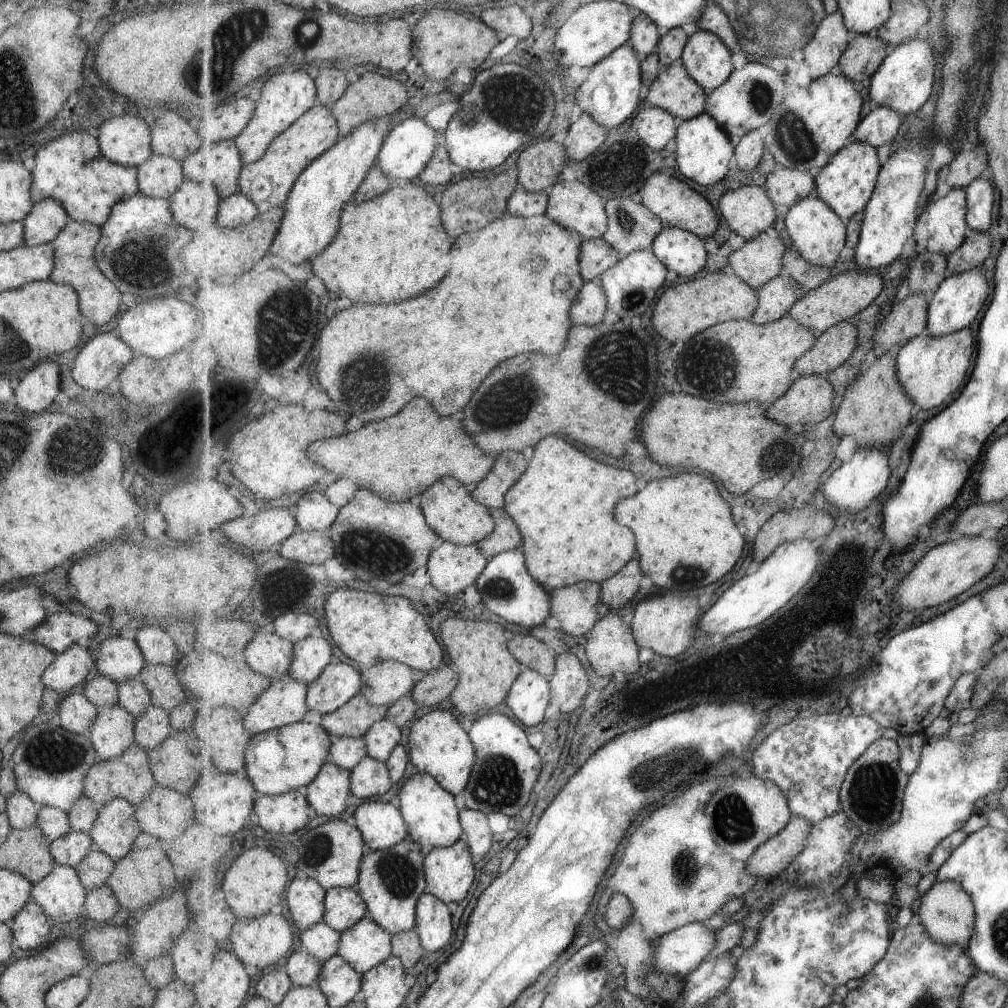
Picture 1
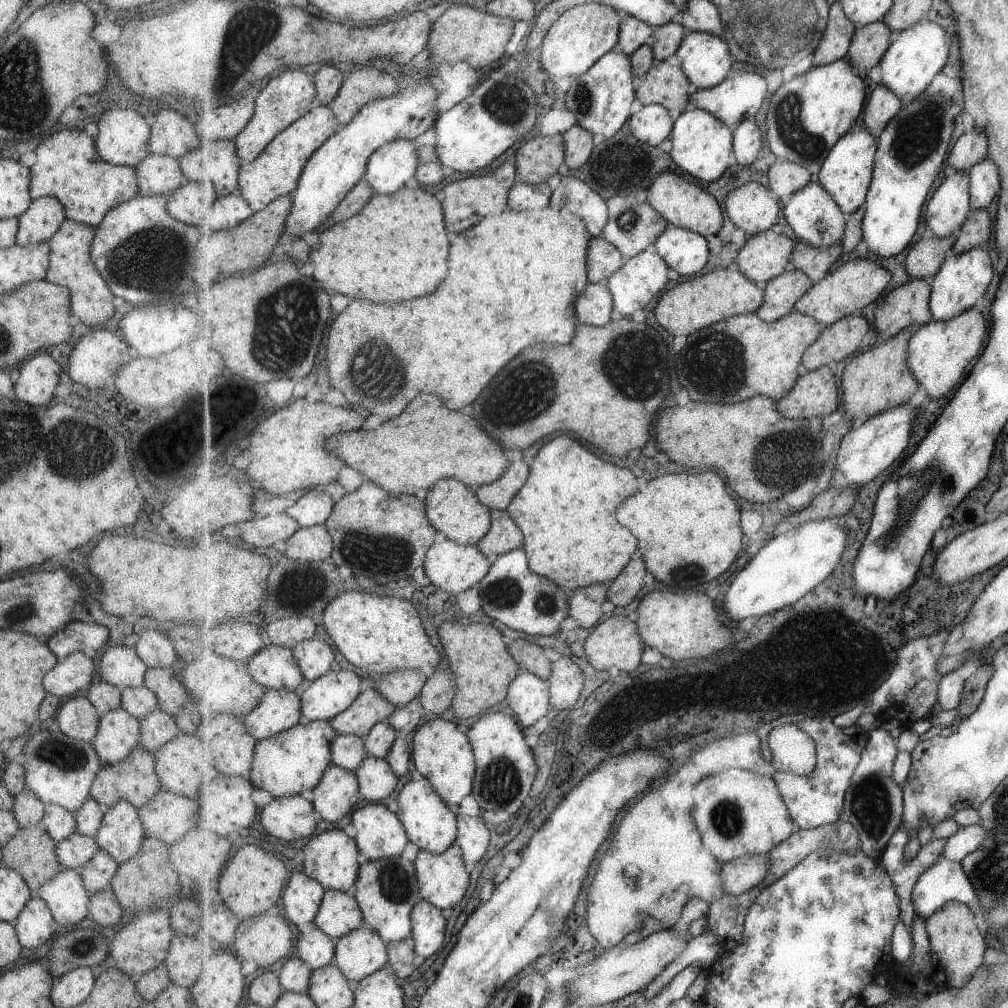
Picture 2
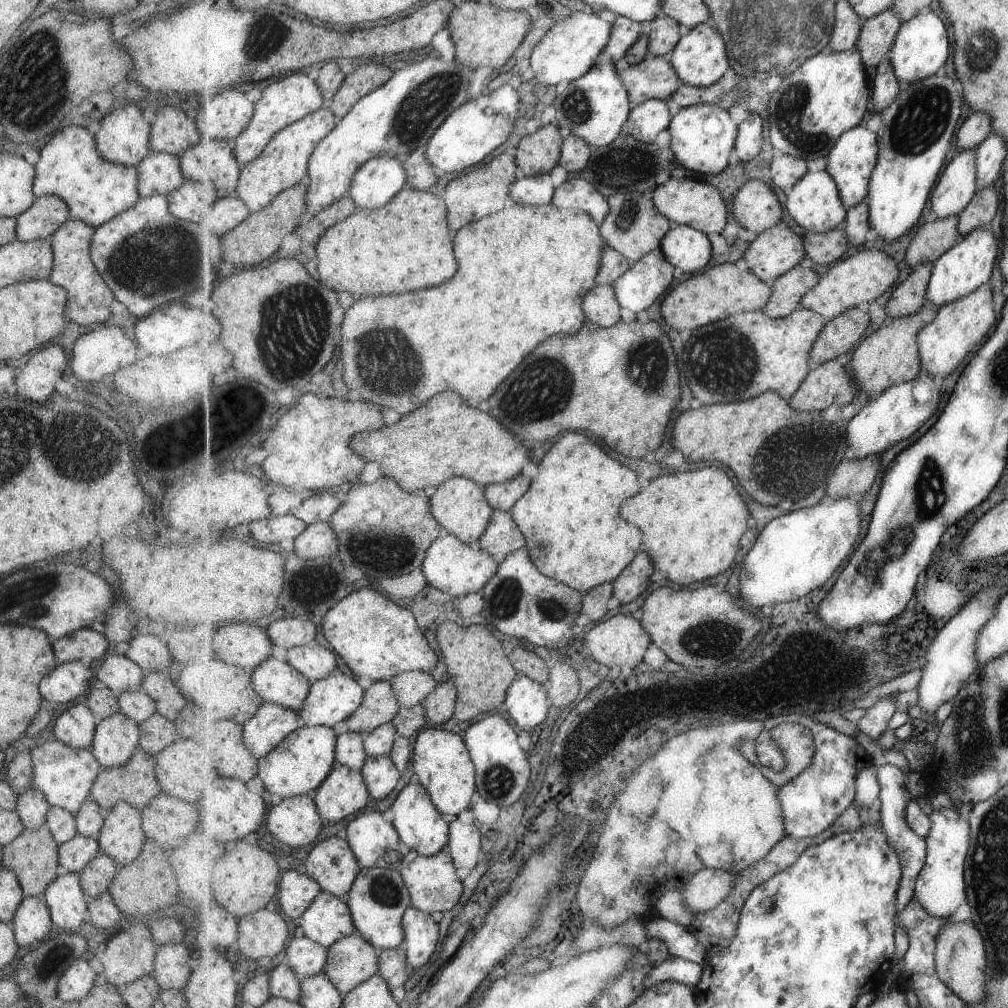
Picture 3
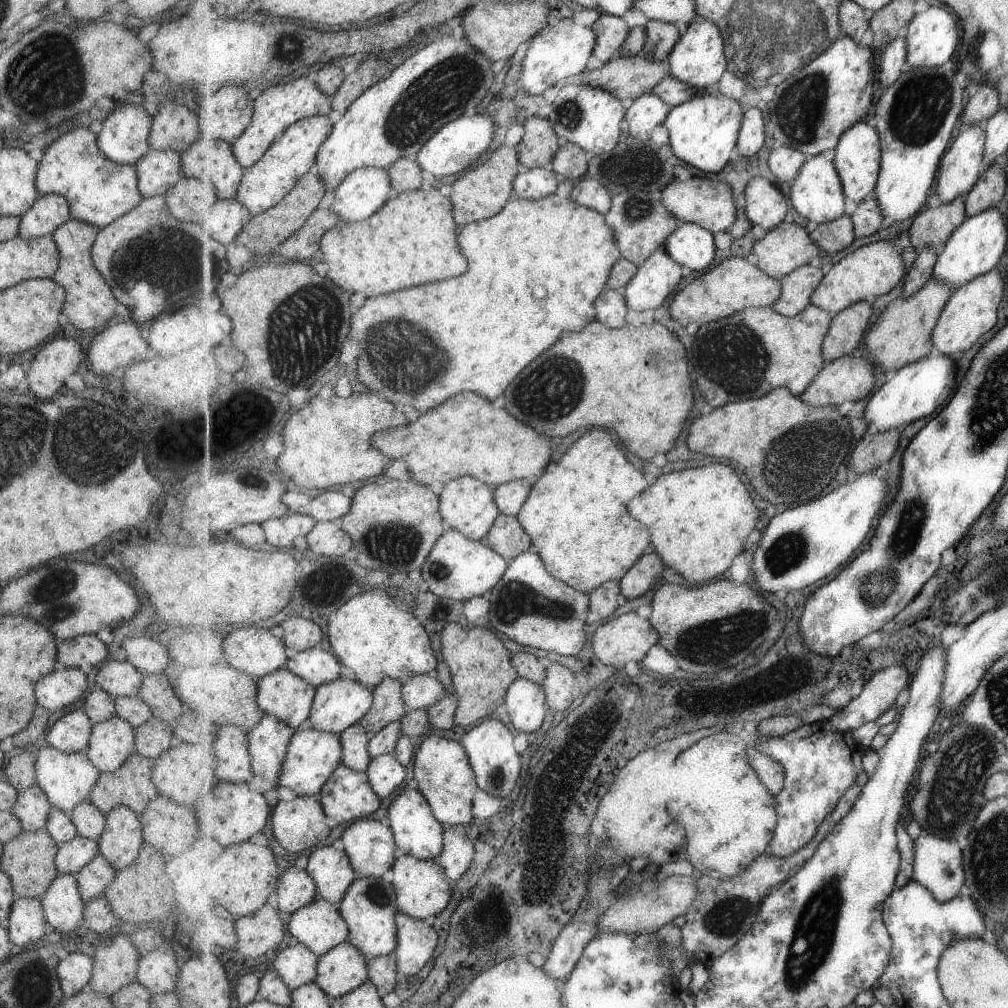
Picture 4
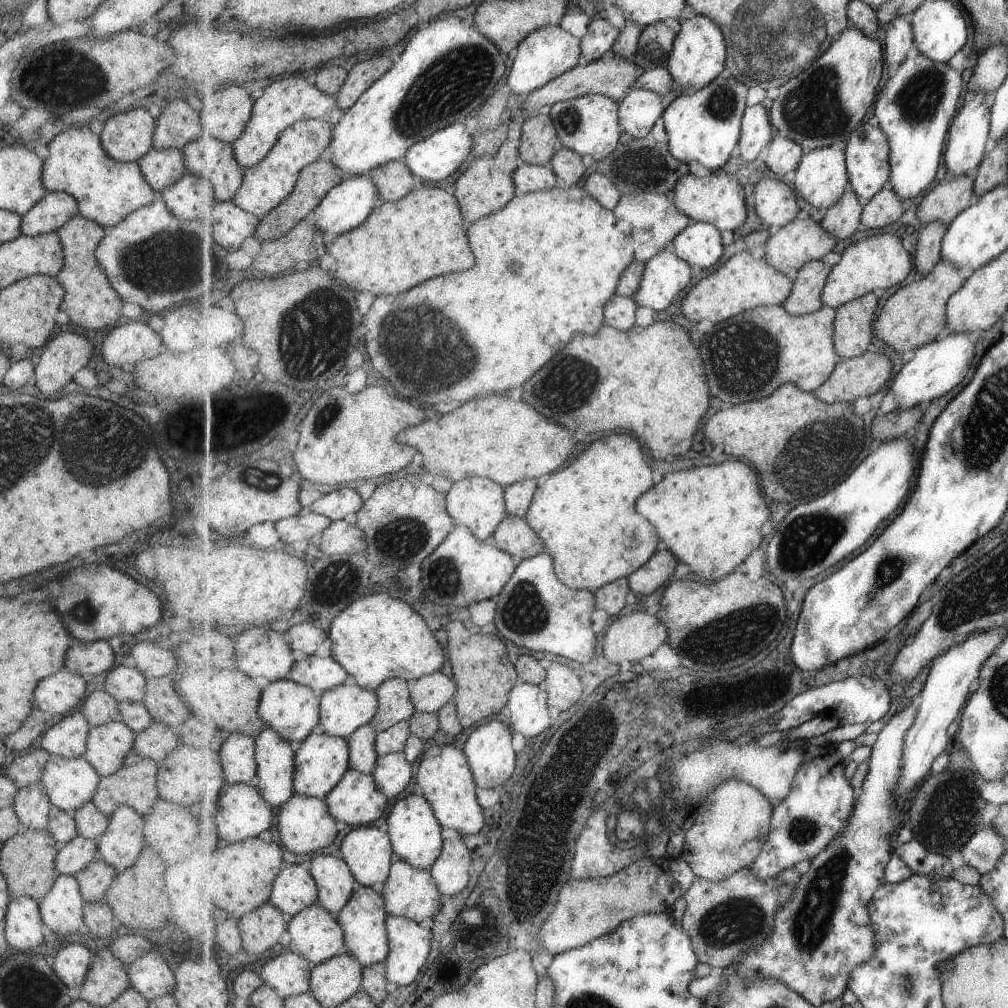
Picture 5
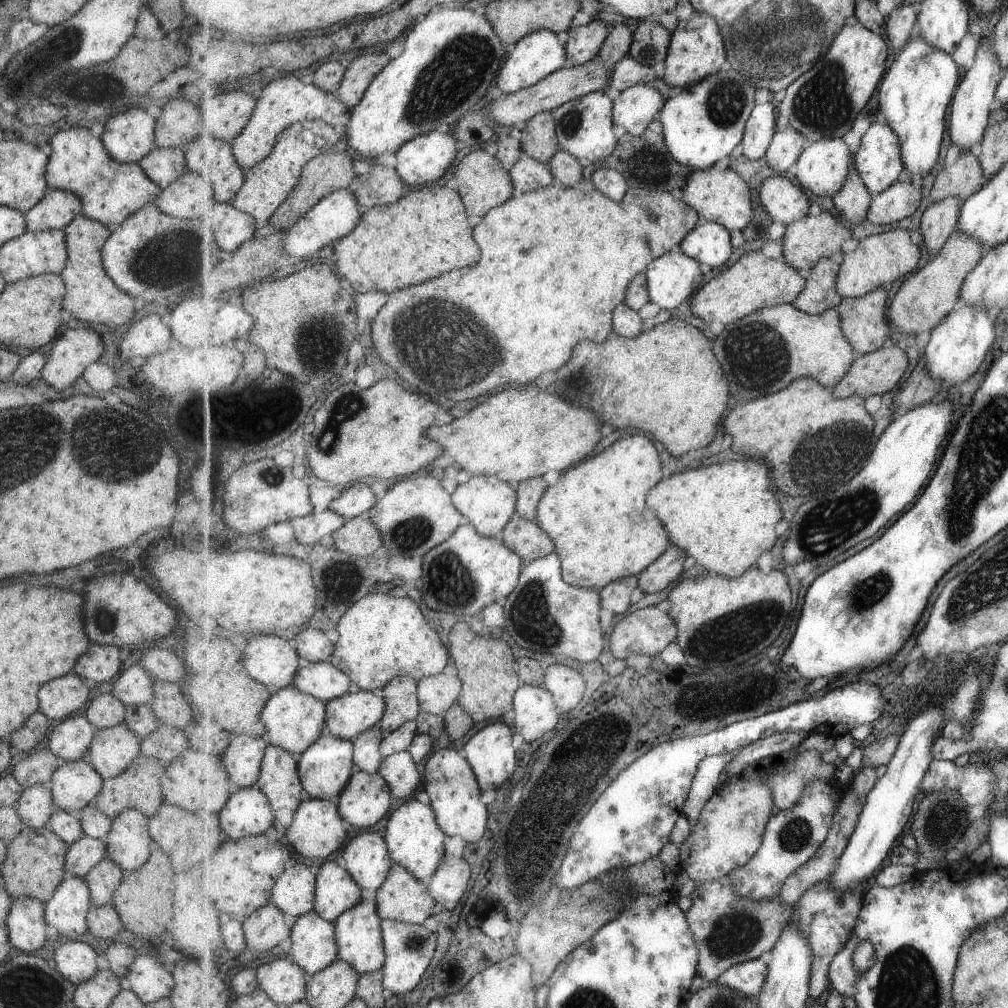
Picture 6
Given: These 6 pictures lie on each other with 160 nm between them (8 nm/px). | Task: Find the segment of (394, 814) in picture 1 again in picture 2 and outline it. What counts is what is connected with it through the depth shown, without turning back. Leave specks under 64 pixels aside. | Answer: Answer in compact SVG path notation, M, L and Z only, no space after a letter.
M364 804L351 814L351 823L356 829L355 840L359 850L371 861L403 855L403 850L409 844L410 837L403 821L398 817L397 812L391 812L385 804Z

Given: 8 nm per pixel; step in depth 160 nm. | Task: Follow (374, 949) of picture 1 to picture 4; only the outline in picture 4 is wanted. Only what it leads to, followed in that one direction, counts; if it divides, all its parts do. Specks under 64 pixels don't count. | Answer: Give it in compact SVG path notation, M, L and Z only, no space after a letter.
M348 941L319 957L315 982L332 1001L347 996L370 981L368 962Z

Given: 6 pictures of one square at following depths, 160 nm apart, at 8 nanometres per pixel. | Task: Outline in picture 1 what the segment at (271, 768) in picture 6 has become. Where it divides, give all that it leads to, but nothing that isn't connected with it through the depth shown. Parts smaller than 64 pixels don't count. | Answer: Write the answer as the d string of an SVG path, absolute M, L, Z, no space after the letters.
M291 678L274 681L244 712L244 724L252 736L303 720L310 709L308 687L307 683Z

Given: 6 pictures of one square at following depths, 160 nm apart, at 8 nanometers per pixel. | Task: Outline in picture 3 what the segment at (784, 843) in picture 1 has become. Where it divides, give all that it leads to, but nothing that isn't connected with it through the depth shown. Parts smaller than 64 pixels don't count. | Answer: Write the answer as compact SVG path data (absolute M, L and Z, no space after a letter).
M706 867L689 876L688 881L684 882L681 894L695 914L707 912L717 908L723 900L731 896L735 889L735 876L736 874L727 870Z

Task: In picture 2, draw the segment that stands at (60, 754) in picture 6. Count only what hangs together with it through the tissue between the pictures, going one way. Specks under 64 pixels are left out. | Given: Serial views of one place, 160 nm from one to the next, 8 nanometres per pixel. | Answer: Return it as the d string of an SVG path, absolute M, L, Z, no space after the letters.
M73 696L56 710L55 722L61 734L80 741L91 742L101 716L85 696Z

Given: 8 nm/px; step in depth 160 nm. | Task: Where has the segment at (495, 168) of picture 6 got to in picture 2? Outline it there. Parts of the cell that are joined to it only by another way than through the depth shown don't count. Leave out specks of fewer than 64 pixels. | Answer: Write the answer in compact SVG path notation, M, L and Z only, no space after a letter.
M505 162L493 174L472 175L446 184L442 205L447 216L447 230L462 233L478 225L487 216L504 213L508 208L510 192L517 182L516 164Z

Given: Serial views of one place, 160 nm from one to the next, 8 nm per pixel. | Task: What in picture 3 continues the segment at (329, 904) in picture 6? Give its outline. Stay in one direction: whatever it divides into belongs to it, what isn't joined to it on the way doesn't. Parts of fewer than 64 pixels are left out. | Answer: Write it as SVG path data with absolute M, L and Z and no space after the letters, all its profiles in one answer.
M325 836L319 844L305 852L306 874L322 886L322 891L329 892L341 900L348 898L355 880L358 880L359 874L365 868L359 862L358 856L355 856L347 838Z

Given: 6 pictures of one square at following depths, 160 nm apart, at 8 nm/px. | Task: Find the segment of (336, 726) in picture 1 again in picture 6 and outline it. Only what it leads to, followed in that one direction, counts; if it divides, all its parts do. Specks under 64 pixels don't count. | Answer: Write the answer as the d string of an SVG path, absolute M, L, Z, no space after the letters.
M401 677L382 689L386 700L386 716L379 722L387 736L402 728L407 722L416 721L422 712L418 698L418 682L413 678Z

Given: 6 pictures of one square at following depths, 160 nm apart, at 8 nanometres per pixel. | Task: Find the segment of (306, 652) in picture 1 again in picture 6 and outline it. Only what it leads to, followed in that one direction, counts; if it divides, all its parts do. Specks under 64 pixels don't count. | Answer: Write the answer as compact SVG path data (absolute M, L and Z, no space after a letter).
M327 662L309 663L297 672L294 686L325 704L354 690L351 678Z

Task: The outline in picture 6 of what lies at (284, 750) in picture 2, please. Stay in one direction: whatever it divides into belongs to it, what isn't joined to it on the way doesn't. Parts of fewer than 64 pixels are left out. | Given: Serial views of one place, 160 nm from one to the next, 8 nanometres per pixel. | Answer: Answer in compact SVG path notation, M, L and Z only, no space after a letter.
M328 733L315 744L311 744L311 748L307 748L307 751L297 758L304 793L309 795L311 800L339 798L356 771L354 742Z

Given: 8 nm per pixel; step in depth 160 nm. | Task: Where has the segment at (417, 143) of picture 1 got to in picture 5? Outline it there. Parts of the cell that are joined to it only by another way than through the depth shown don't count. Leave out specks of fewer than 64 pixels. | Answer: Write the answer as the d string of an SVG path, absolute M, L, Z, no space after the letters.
M355 175L335 186L309 219L312 220L313 226L317 226L323 232L324 237L335 238L364 224L375 208L383 204L374 180L371 180L369 175Z

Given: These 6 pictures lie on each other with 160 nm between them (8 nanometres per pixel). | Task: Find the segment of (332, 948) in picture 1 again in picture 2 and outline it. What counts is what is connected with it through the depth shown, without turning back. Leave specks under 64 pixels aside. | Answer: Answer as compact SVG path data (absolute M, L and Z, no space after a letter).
M315 927L310 933L301 935L296 944L297 956L301 957L314 971L334 962L337 940Z

